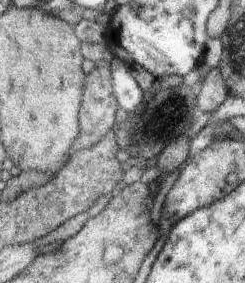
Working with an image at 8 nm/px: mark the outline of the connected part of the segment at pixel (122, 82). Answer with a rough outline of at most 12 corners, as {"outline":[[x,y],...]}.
{"outline":[[115,57],[114,90],[120,108],[135,114],[143,88],[127,61]]}

